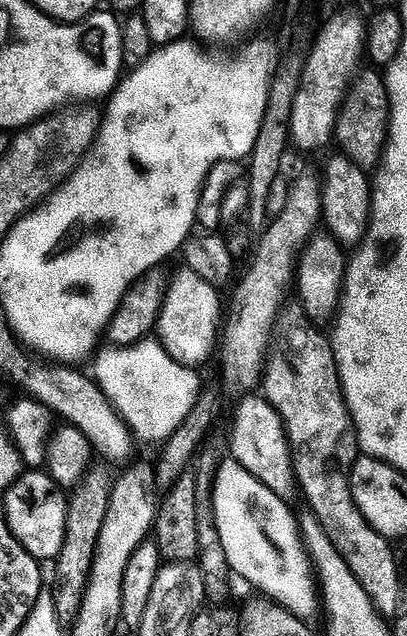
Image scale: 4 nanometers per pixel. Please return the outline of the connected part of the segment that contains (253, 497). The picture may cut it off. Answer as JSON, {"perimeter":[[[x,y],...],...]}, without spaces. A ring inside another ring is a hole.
{"perimeter":[[[226,460],[218,475],[213,475],[212,497],[214,524],[229,569],[255,586],[259,595],[286,607],[300,619],[312,619],[314,609],[317,611],[320,606],[316,578],[300,537],[299,523],[282,503],[283,495],[272,492],[238,462]]]}

